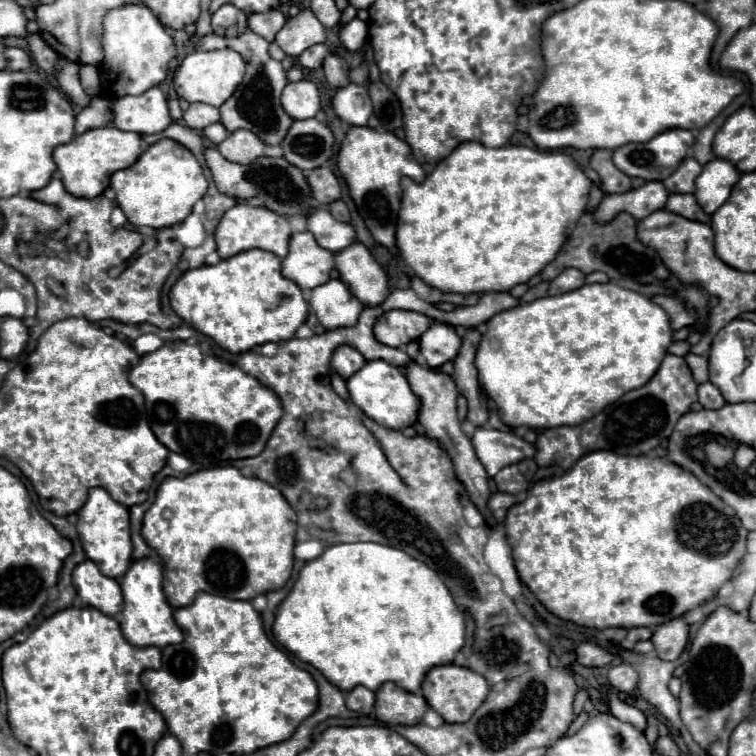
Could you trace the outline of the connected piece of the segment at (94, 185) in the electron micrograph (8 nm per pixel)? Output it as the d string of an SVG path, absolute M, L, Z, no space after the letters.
M104 126L104 128L88 130L76 136L72 142L58 146L54 150L54 162L70 194L82 196L82 198L96 198L110 186L110 176L116 170L132 166L140 154L142 154L140 134L124 132L124 130L118 130L116 126Z

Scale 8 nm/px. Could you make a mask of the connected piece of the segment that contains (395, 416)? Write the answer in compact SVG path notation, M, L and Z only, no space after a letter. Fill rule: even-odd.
M372 360L372 362L366 362L366 366L360 372L356 372L350 380L346 380L346 386L350 392L350 400L380 426L390 430L404 430L416 424L422 402L412 392L406 372L402 368L396 368L384 360Z

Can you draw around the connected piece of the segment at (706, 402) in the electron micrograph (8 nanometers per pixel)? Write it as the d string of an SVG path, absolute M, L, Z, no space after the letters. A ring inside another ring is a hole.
M704 382L698 386L698 402L704 408L722 408L726 404L720 390L712 382Z

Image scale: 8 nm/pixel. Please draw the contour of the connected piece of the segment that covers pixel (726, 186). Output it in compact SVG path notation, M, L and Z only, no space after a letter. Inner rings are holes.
M714 158L702 168L702 174L696 178L694 196L698 198L706 214L714 214L718 206L726 202L738 178L740 178L740 170L730 160L724 158Z

